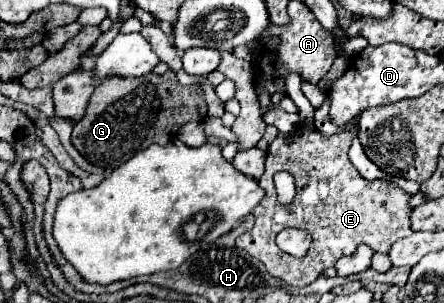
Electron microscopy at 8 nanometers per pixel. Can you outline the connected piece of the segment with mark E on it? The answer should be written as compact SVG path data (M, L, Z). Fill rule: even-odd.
M301 125L289 135L289 145L285 145L285 135L281 133L271 143L265 159L265 173L259 179L259 187L265 191L261 201L265 211L255 219L253 229L239 235L235 241L239 249L245 249L251 257L257 257L269 269L269 275L283 279L293 287L305 287L313 283L323 269L333 267L333 263L341 257L355 253L361 243L369 245L373 251L389 253L389 245L393 245L393 241L413 233L409 229L409 195L387 181L363 179L351 165L347 151L355 135L357 133L351 131L339 131L325 137L319 131L309 131ZM277 171L291 173L297 187L293 201L285 209L277 201L273 187L273 175ZM285 227L303 227L313 235L311 249L305 257L297 259L277 249L275 235Z

